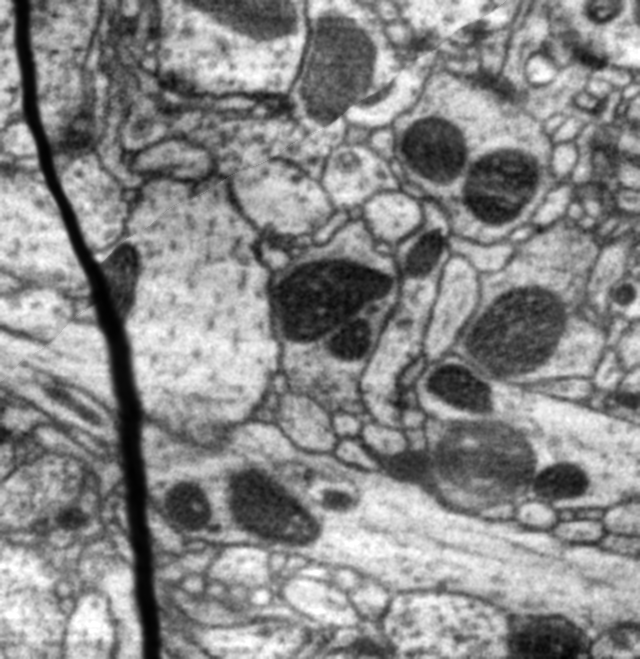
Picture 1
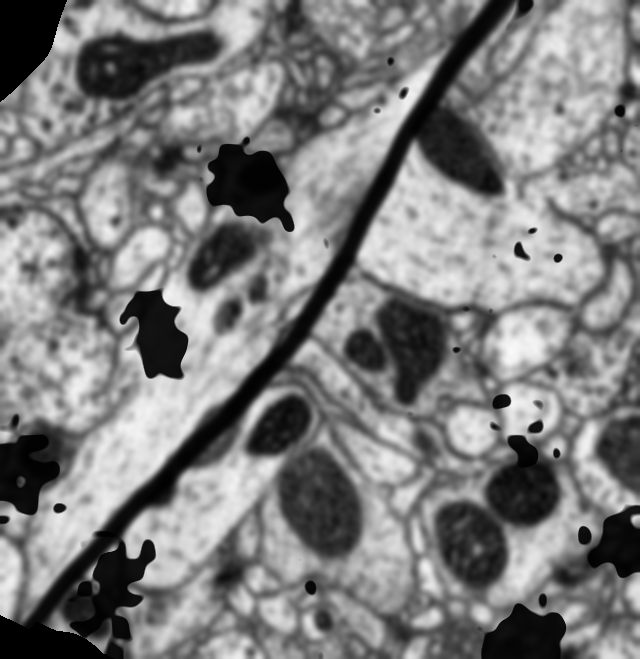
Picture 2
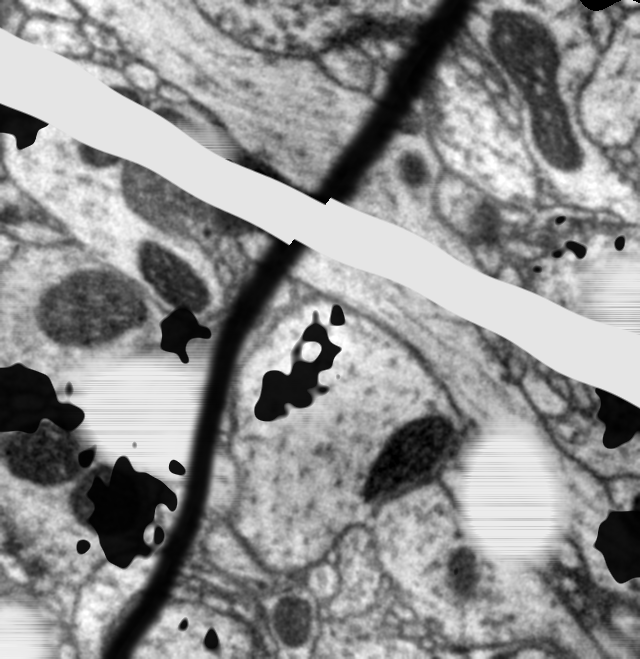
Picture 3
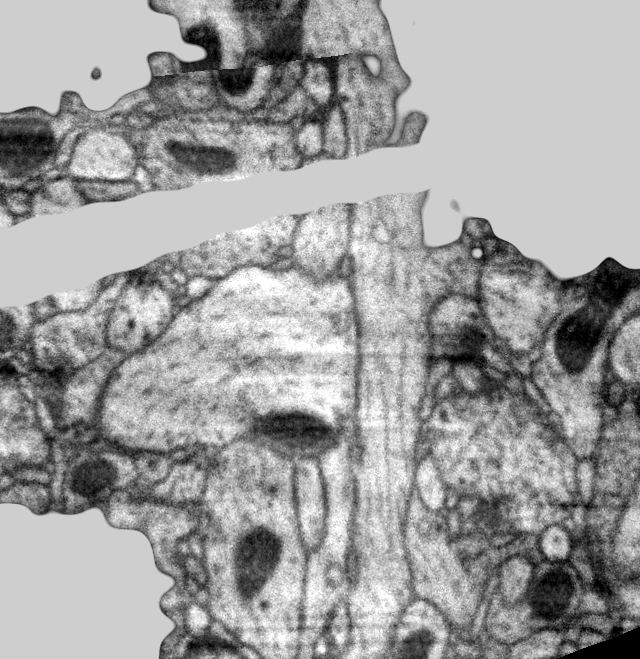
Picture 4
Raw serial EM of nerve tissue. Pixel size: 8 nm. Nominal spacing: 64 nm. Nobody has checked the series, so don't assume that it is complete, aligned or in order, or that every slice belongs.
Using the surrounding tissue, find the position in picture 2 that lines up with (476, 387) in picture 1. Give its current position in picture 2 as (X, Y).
(277, 442)

